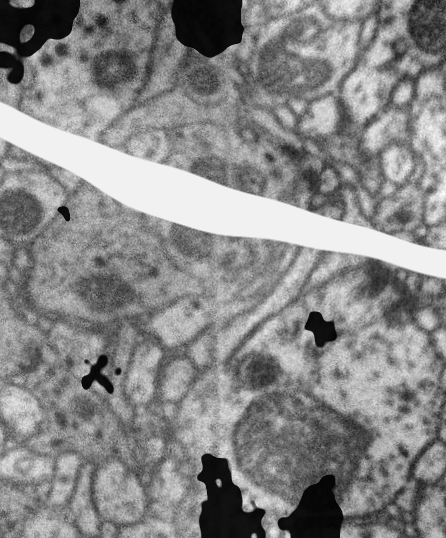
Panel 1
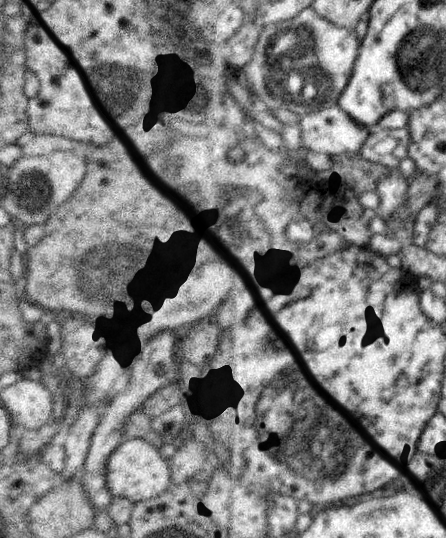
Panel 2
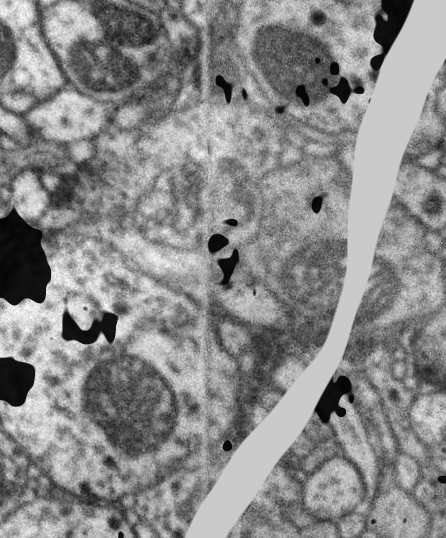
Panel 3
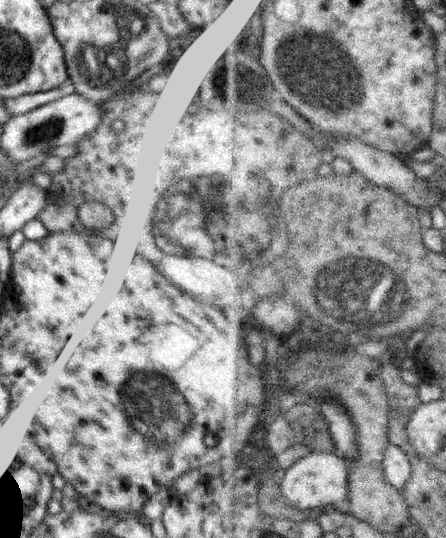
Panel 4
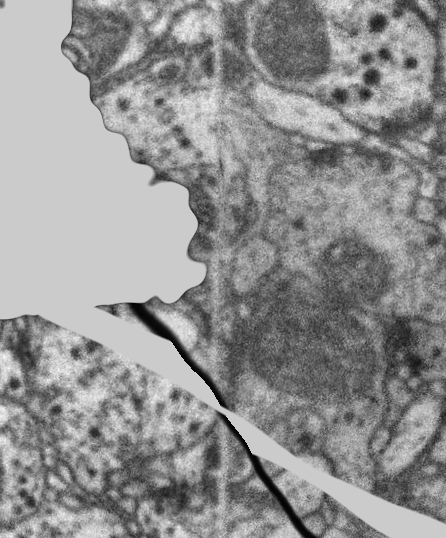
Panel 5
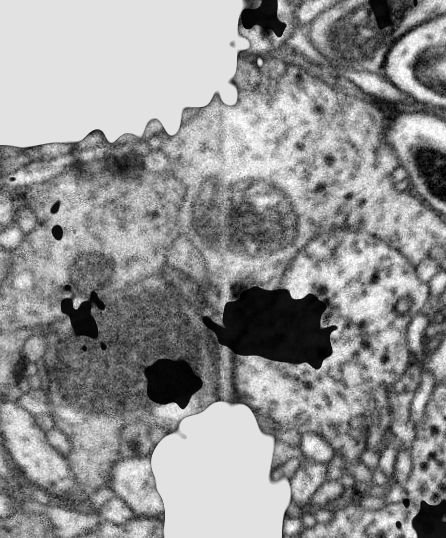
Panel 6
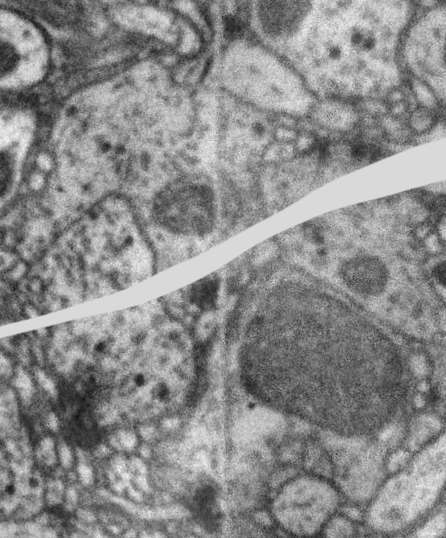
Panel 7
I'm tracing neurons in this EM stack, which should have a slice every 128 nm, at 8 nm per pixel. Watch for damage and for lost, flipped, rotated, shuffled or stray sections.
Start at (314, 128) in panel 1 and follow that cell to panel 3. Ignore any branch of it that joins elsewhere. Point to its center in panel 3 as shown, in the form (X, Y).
(73, 116)

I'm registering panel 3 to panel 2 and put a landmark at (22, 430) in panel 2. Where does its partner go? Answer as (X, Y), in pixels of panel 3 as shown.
(441, 439)

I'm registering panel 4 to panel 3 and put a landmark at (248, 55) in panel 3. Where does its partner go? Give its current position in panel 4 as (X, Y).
(279, 70)

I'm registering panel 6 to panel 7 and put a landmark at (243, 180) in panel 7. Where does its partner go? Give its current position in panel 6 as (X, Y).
(198, 193)

